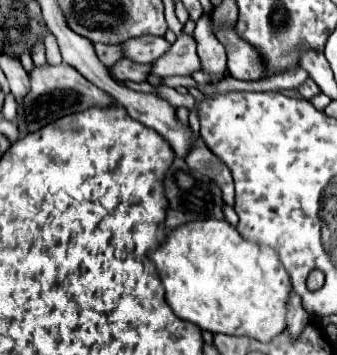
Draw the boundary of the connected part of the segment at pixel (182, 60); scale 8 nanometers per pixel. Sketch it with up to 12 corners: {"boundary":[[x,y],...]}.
{"boundary":[[183,32],[151,64],[151,74],[201,70],[195,40]]}

